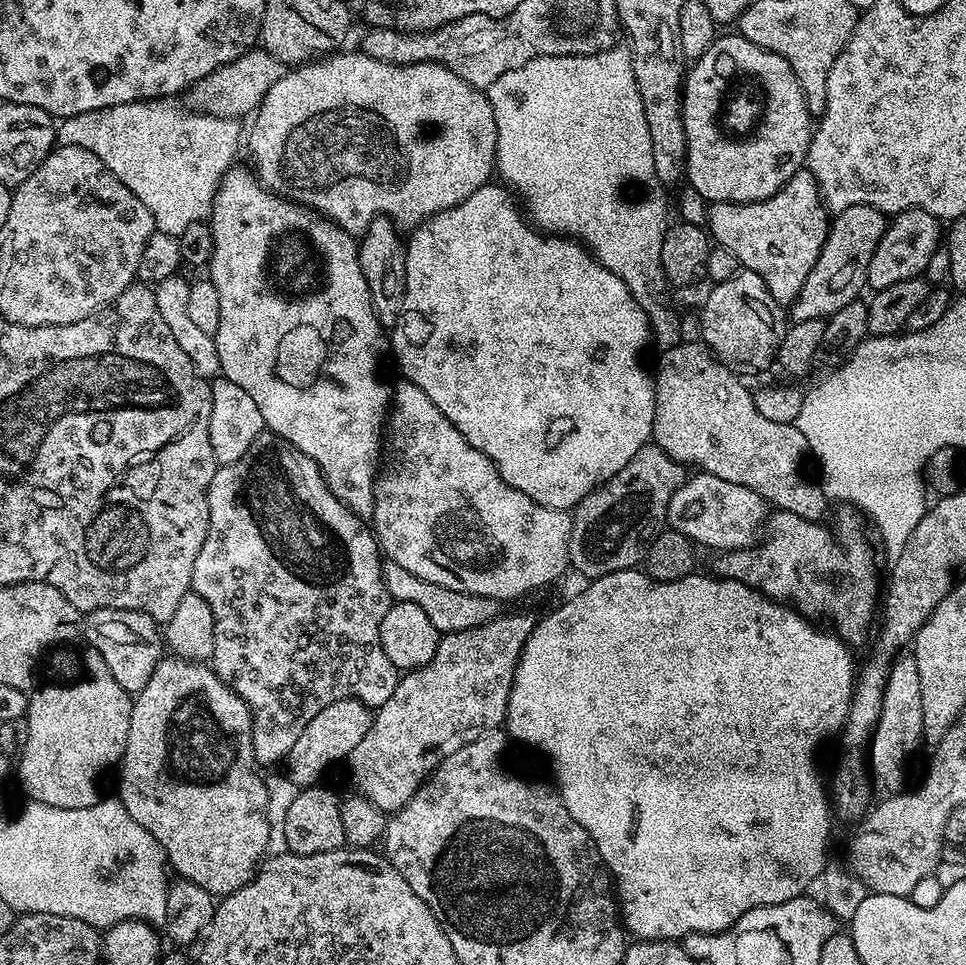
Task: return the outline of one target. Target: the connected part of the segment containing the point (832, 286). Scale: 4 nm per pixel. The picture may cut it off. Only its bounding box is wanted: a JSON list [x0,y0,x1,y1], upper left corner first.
[795,206,889,321]

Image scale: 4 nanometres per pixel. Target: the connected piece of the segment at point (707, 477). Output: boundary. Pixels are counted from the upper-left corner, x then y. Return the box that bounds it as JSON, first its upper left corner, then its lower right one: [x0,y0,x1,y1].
[667,471,770,550]

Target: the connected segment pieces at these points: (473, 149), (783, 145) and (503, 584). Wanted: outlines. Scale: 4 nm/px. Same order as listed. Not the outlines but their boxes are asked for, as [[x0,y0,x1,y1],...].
[[246,50,496,237],[682,34,814,204],[370,378,572,602]]

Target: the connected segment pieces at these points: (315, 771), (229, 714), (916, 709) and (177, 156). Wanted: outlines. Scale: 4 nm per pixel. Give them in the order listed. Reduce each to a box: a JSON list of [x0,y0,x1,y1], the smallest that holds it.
[[286,700,373,785],[118,658,270,898],[870,653,925,793],[56,100,242,237]]

